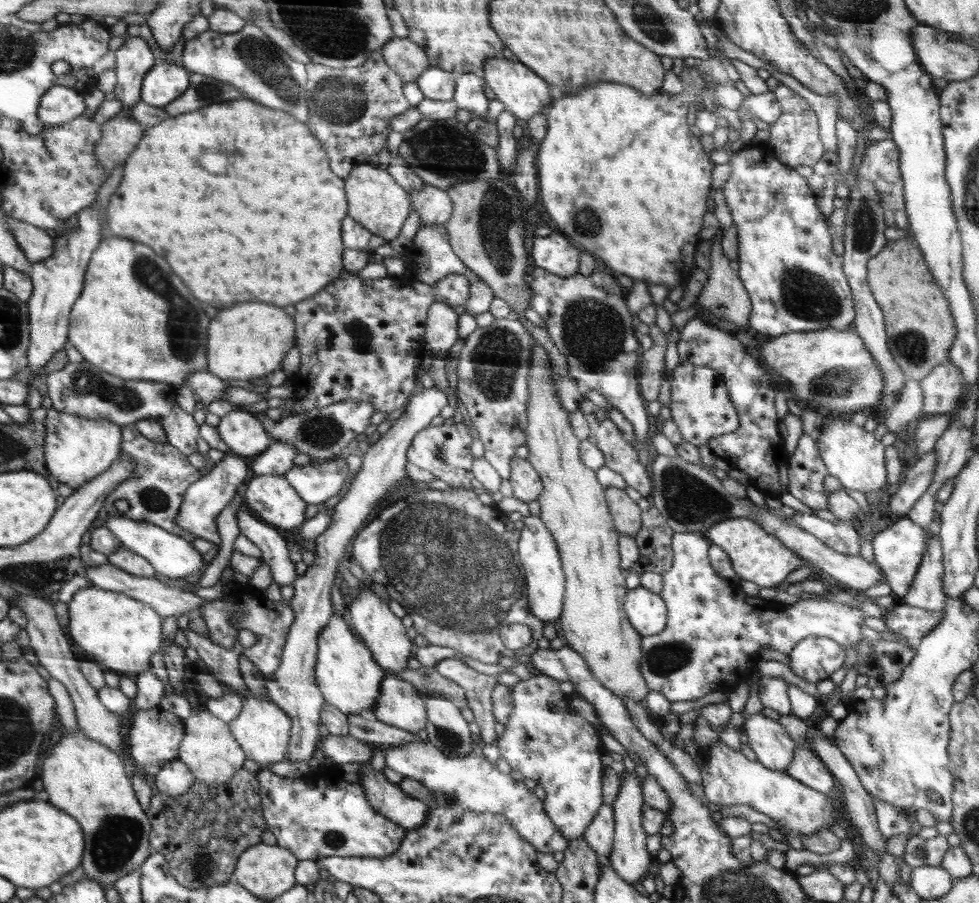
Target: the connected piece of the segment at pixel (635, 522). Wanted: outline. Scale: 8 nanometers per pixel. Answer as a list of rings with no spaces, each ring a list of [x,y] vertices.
[[[614,487],[606,488],[605,500],[617,533],[635,539],[641,528],[641,509],[637,503],[627,496],[625,490]]]

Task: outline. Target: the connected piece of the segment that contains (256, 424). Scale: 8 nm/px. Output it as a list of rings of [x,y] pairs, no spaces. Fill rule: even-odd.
[[[243,408],[230,411],[220,419],[218,434],[228,445],[229,454],[258,456],[272,445],[261,420]]]

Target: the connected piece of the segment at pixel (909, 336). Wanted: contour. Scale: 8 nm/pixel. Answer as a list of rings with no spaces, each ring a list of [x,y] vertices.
[[[902,238],[887,243],[867,262],[867,282],[875,301],[886,318],[888,348],[906,378],[922,380],[938,365],[949,362],[949,352],[956,338],[957,328],[949,302],[935,284],[923,252],[912,238]]]

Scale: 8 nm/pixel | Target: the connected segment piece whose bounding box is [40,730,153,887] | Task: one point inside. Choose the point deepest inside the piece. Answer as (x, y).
(81, 776)

